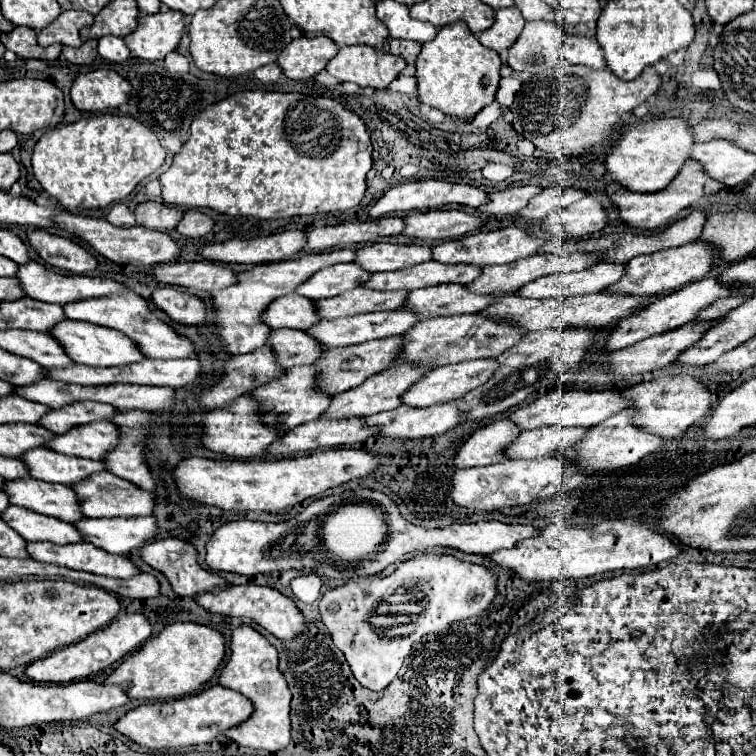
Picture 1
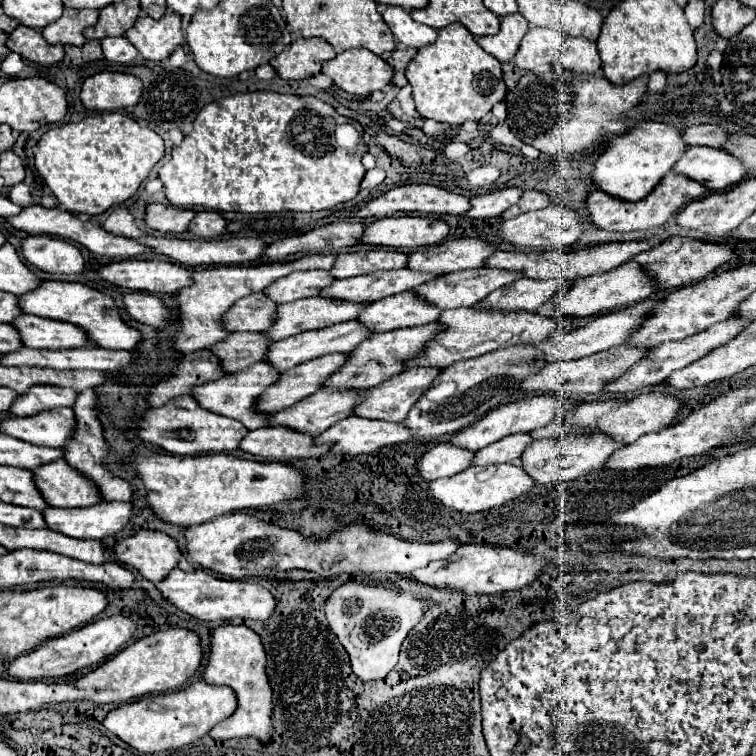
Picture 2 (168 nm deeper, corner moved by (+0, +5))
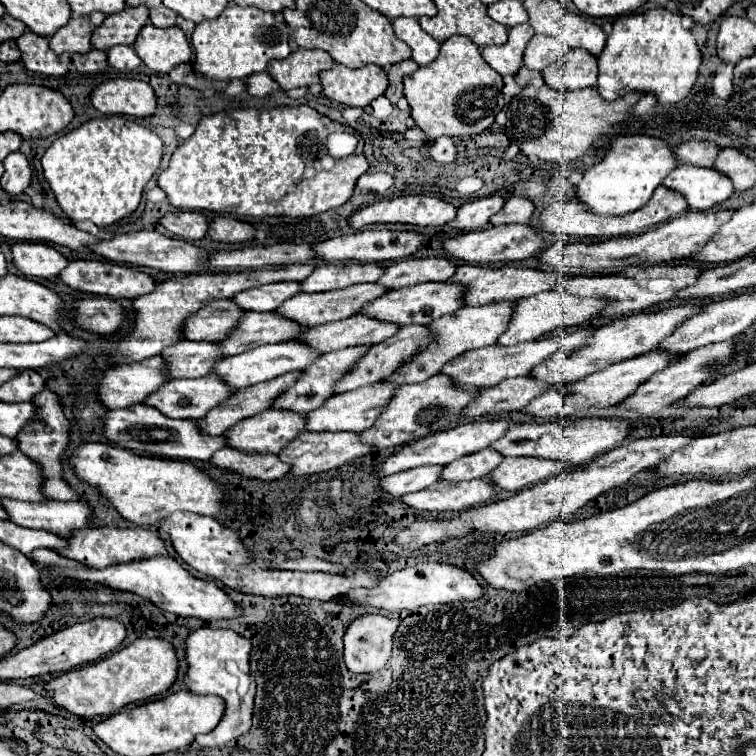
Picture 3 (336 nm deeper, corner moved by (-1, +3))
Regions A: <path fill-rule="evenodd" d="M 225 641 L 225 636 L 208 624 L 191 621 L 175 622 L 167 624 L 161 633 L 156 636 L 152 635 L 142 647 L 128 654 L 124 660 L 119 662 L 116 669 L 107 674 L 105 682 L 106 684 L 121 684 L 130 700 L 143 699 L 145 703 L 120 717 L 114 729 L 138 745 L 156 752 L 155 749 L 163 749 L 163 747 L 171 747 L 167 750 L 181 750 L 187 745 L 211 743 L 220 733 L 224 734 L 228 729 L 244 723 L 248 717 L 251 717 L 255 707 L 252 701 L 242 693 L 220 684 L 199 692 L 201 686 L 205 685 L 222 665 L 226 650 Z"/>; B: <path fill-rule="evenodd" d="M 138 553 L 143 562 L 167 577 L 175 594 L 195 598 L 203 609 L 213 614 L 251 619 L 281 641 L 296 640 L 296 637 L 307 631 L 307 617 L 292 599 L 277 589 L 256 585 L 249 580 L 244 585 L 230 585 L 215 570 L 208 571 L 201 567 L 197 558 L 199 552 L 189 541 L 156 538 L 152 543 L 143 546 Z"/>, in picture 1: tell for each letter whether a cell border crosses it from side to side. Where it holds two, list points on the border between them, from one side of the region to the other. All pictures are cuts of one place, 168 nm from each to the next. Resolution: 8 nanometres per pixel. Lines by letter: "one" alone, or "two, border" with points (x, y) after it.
A: two, border (198, 692), (196, 691), (180, 698), (145, 702)
B: two, border (230, 586), (224, 589), (216, 587), (211, 592), (199, 593), (194, 597)

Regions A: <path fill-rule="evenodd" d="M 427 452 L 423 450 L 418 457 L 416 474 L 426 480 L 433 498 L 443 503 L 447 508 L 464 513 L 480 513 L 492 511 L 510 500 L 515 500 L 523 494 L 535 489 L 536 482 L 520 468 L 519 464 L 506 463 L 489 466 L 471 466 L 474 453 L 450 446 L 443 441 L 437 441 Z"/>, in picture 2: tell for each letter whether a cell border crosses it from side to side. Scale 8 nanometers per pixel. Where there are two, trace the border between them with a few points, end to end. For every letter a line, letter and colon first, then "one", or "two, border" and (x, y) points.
A: two, border (470, 466), (453, 475), (438, 477), (428, 483)

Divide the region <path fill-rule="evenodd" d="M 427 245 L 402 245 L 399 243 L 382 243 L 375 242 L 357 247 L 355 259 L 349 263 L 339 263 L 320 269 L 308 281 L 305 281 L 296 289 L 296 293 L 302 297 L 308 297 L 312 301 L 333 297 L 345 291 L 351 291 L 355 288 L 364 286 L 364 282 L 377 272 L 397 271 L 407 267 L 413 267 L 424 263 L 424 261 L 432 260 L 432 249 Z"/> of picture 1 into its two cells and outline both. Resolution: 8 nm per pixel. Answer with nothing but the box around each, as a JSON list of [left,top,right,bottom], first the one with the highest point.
[[354,242,433,273],[296,260,373,301]]

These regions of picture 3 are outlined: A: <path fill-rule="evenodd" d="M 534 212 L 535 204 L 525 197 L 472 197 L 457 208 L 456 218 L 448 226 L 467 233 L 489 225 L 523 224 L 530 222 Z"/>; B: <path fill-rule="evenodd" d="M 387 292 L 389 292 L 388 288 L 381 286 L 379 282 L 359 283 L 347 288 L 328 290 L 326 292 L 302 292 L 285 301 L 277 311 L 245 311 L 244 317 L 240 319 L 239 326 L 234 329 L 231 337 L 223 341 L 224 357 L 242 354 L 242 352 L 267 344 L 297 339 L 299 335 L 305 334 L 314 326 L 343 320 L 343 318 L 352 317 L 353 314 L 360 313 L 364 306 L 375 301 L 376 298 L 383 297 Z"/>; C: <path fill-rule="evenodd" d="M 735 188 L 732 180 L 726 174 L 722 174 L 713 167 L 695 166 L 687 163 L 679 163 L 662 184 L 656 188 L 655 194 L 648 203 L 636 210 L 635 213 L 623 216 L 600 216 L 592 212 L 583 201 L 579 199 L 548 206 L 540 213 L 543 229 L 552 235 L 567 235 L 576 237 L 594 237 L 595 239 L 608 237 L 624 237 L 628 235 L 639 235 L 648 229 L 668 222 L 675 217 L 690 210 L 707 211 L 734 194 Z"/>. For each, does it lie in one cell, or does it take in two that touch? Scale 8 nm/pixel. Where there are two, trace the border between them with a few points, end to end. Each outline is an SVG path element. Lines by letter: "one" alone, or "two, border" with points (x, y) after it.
A: two, border (506, 199), (499, 211), (489, 219), (491, 224)
B: two, border (277, 310), (282, 315), (298, 323), (303, 323), (310, 328)
C: two, border (661, 184), (679, 191), (684, 196), (689, 208)

